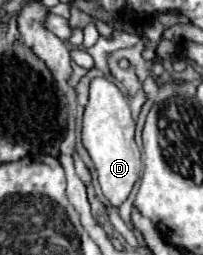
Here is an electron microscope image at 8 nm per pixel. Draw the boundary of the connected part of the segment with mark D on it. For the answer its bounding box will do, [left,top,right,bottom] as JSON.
[82,78,142,206]

